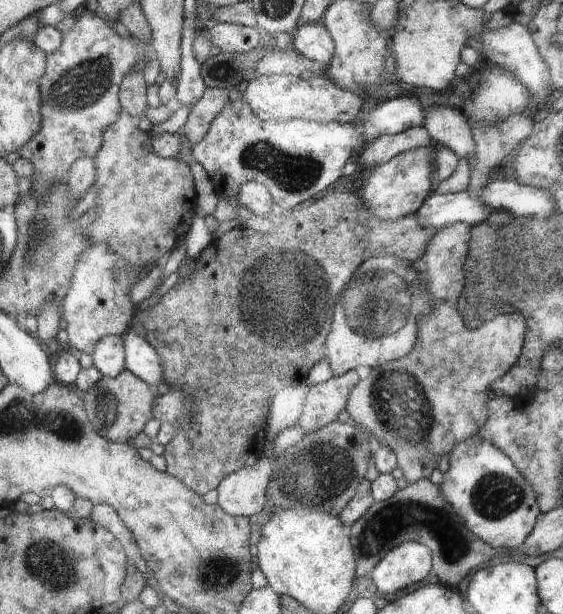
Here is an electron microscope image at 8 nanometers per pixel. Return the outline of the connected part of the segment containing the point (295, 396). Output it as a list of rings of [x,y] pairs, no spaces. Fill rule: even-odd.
[[[297,382],[297,386],[289,386],[289,390],[272,399],[268,421],[269,443],[273,443],[283,430],[298,424],[308,389],[307,382]]]

